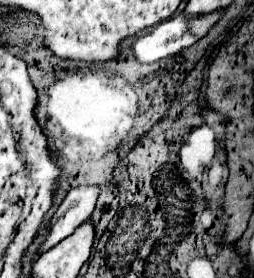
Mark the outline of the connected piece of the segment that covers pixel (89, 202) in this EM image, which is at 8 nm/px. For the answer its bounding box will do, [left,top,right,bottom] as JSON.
[37,186,97,256]

